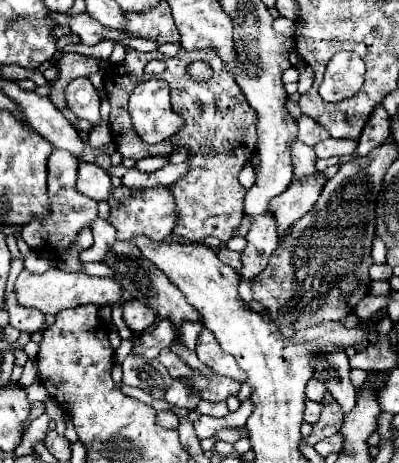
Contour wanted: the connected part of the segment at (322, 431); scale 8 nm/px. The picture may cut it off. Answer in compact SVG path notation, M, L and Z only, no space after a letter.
M338 402L328 404L328 406L322 410L320 420L314 424L312 434L310 434L306 440L308 440L310 444L316 444L318 440L322 440L322 438L328 438L328 436L336 434L336 432L340 430L342 416L344 416L344 412L342 412L342 408L340 408L340 404L338 404Z

